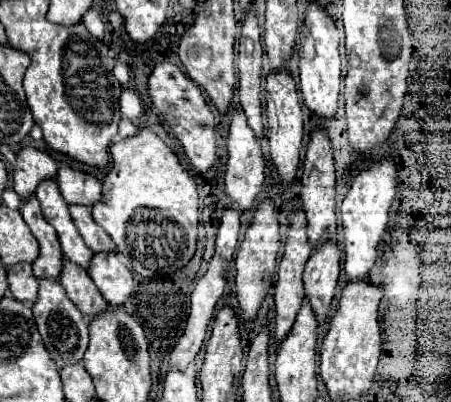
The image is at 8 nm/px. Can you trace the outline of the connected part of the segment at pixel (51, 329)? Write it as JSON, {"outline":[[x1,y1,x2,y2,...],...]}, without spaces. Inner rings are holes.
{"outline":[[38,279,38,283,40,283,38,299,32,305,32,311,34,311,34,321,38,325,42,341,50,351,50,357,56,361,58,369,62,369,64,365,80,363,88,347,88,319,84,319,78,307,68,299,58,279]]}

